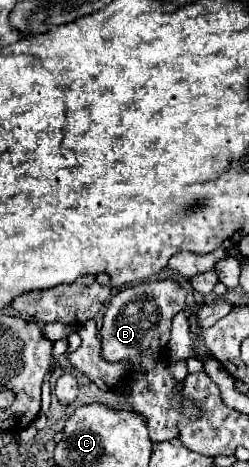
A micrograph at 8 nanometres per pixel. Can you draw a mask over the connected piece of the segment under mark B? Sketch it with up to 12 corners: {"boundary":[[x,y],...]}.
{"boundary":[[172,279],[118,291],[102,319],[102,357],[154,443],[196,417],[162,355],[186,291]]}

